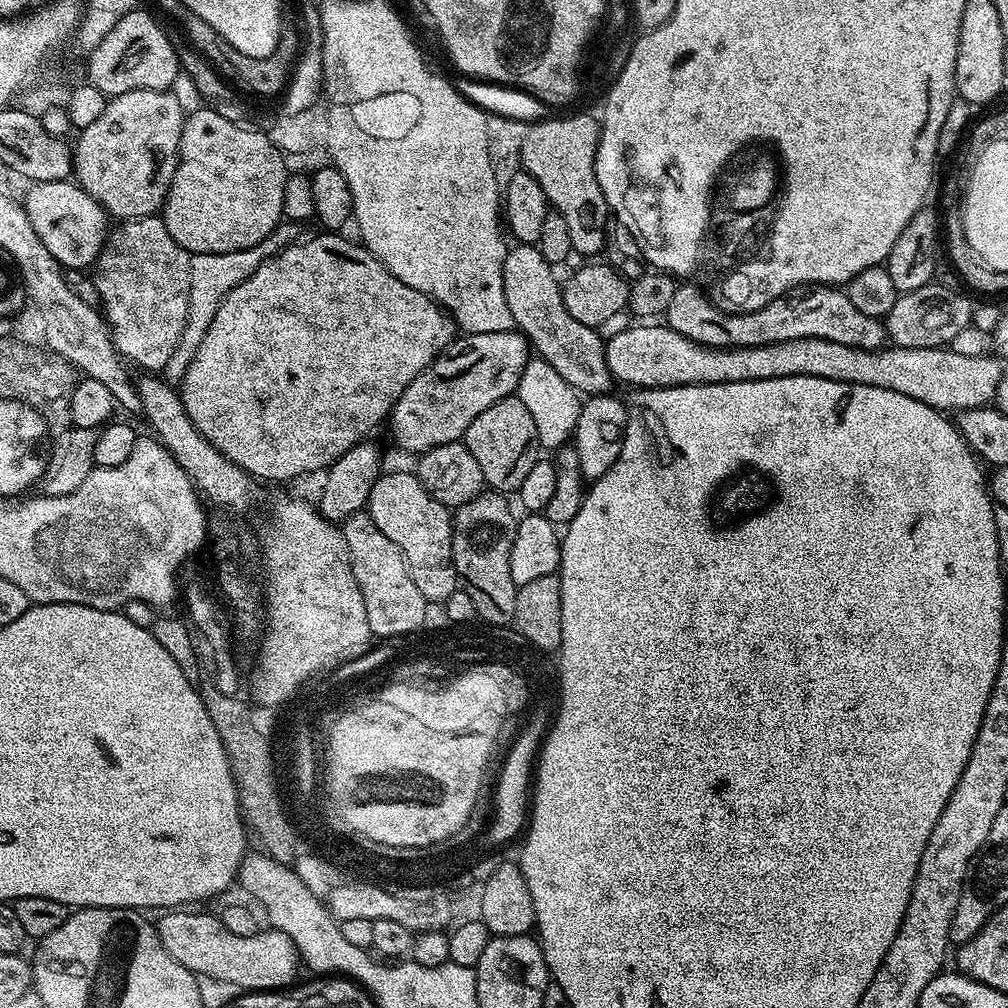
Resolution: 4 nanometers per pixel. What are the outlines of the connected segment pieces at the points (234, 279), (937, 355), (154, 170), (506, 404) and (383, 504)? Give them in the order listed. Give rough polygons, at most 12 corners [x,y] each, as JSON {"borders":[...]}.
{"borders":[[[281,222],[258,246],[191,257],[185,330],[162,371],[179,385],[220,301],[297,239]],[[664,322],[607,337],[639,390],[808,376],[945,414],[996,399],[995,355],[818,338],[708,348]],[[130,90],[79,129],[75,183],[117,221],[163,209],[186,108]],[[515,394],[470,422],[462,443],[485,485],[519,490],[542,456]],[[411,471],[381,474],[366,511],[429,602],[458,591],[452,512]]]}

